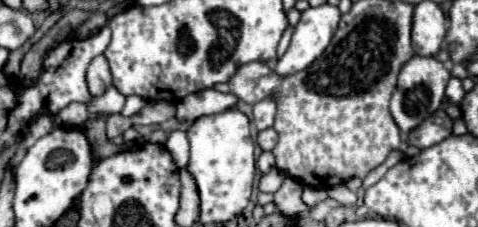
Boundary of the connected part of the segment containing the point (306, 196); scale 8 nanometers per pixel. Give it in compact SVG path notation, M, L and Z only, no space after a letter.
M306 186L304 192L302 192L302 200L304 200L304 204L306 204L310 210L316 208L318 202L320 202L320 200L326 200L326 198L328 198L328 194L326 194L324 188L312 188L312 186Z

